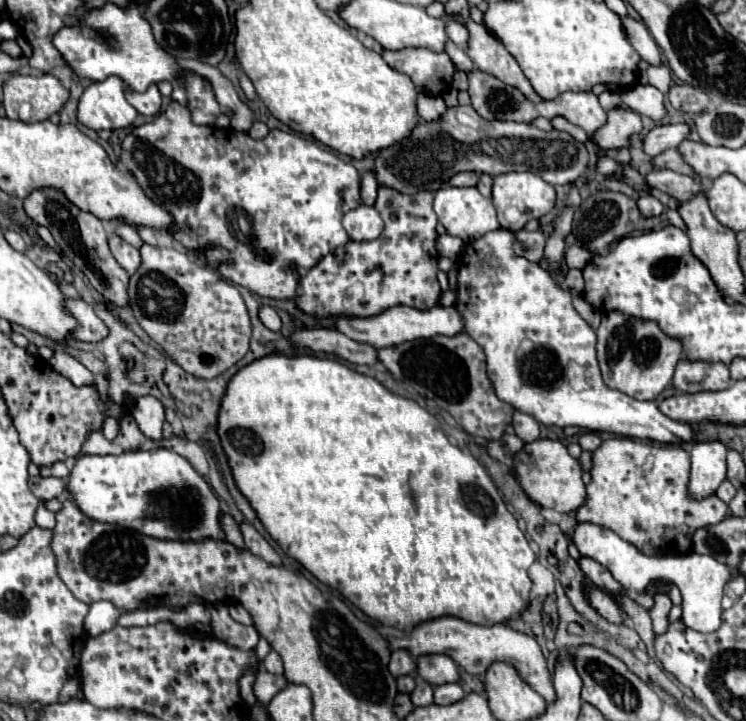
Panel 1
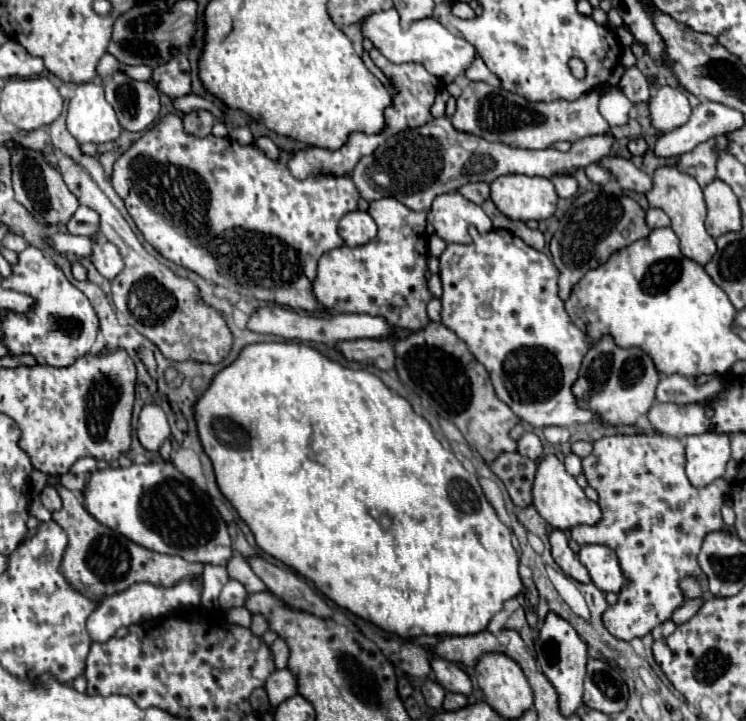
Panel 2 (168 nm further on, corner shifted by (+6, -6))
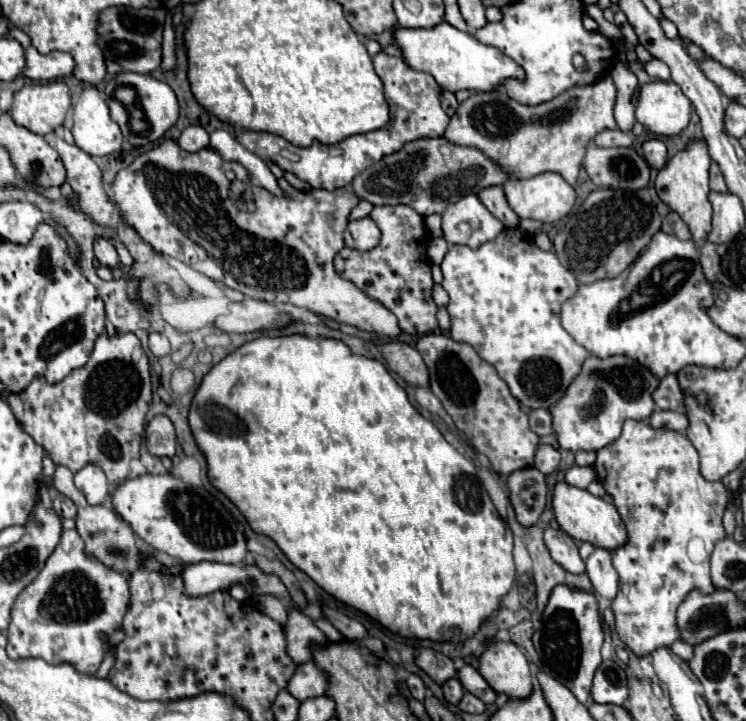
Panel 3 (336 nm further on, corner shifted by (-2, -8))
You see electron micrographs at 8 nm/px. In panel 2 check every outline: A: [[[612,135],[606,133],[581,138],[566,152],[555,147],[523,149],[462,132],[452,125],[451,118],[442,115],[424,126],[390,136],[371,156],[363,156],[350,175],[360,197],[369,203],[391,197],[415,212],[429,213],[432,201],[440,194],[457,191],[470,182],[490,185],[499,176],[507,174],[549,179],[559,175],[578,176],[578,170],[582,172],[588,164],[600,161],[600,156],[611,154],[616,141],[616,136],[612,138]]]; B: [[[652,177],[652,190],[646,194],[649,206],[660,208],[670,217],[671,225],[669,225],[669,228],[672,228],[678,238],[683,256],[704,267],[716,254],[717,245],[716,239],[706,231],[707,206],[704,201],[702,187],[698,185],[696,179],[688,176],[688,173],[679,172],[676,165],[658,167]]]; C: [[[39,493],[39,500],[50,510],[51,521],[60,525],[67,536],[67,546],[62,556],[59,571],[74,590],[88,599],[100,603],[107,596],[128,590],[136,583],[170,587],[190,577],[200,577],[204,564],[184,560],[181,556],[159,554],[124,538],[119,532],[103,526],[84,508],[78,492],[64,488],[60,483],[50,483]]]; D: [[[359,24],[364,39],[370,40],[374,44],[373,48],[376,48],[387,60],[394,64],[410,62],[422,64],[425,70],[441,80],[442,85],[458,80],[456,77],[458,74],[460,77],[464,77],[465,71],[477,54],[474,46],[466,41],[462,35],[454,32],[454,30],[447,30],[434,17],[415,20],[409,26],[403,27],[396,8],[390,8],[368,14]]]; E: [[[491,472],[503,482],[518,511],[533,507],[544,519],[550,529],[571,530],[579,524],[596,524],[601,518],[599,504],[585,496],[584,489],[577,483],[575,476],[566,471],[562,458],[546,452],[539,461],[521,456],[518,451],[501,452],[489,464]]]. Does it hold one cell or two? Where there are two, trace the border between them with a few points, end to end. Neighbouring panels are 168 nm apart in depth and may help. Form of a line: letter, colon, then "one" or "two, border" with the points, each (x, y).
A: one
B: one
C: two, border (55, 484), (55, 489), (61, 499), (61, 506), (51, 513)
D: one
E: two, border (537, 461), (531, 484), (531, 506)

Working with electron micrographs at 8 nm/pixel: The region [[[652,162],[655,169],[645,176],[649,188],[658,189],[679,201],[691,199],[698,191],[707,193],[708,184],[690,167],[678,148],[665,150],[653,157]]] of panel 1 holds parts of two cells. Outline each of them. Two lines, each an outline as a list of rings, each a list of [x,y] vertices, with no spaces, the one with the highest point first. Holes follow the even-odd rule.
[[[671,148],[662,152],[656,157],[653,157],[653,166],[655,169],[668,169],[674,173],[683,174],[690,176],[698,183],[703,183],[704,180],[701,178],[695,170],[693,170],[689,163],[687,163],[682,157],[681,150],[678,148]]]
[[[653,169],[646,174],[645,181],[649,188],[658,189],[679,201],[691,199],[698,191],[702,193],[708,191],[708,184],[705,182],[698,183],[690,176],[674,173],[668,169]]]

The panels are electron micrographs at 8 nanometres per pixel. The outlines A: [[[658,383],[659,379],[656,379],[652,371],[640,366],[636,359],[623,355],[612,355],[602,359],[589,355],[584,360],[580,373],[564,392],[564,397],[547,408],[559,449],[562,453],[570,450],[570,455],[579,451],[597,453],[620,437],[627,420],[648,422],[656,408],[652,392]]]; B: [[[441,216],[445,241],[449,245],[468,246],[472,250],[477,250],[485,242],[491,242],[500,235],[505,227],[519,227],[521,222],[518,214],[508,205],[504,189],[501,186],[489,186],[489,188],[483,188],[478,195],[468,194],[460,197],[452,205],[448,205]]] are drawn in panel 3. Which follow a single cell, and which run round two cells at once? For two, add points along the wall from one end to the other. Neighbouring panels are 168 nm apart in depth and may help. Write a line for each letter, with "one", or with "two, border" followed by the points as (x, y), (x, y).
A: one
B: two, border (478, 195), (477, 197), (484, 207), (505, 226)

